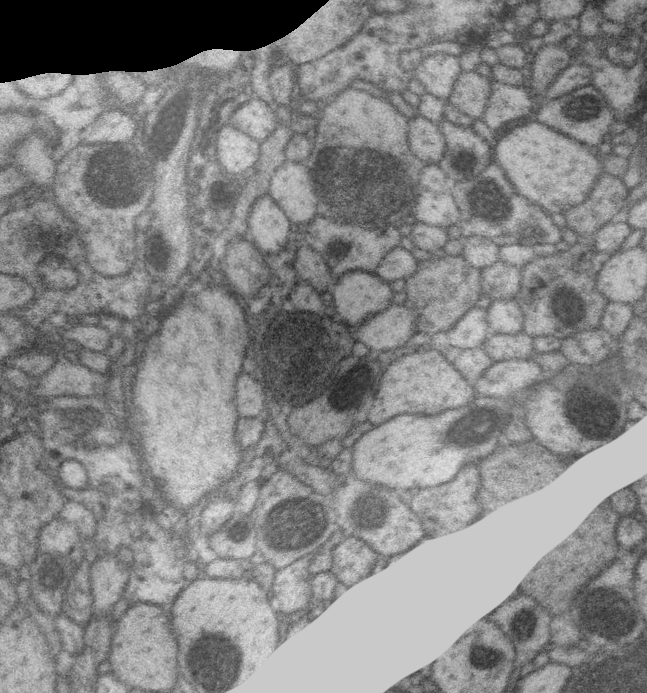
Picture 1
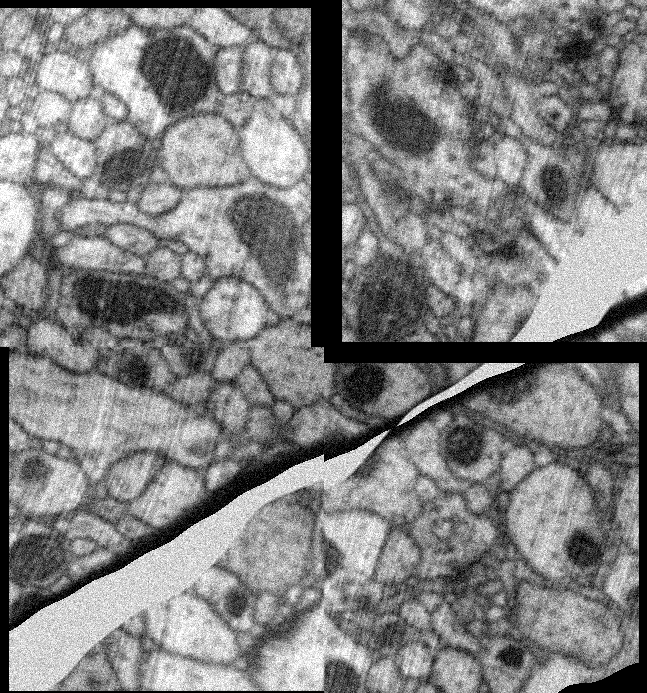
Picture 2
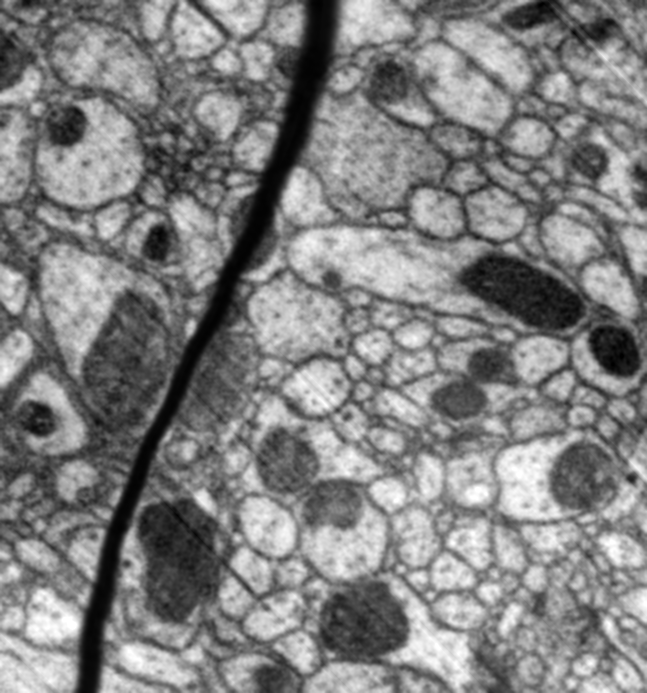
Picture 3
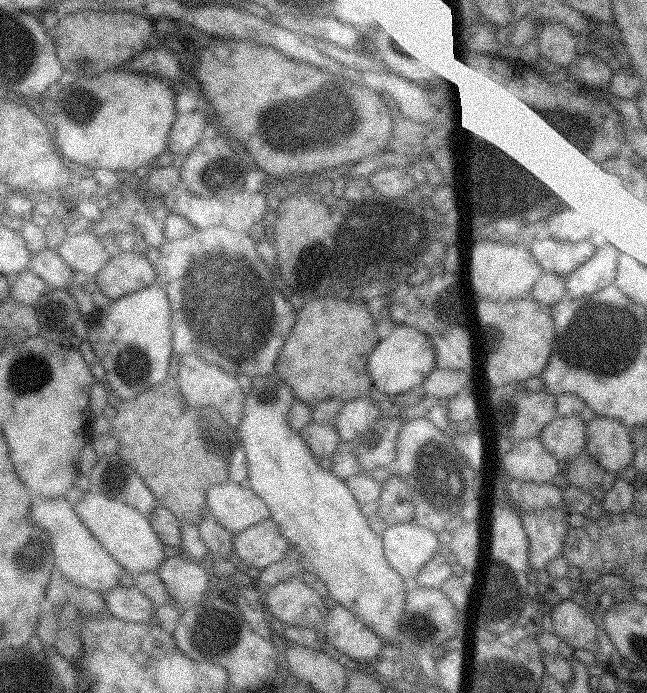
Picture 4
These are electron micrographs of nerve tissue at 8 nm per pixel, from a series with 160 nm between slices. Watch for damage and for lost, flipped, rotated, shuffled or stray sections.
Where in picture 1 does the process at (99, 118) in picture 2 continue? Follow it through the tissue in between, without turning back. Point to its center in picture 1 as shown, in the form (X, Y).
(470, 98)

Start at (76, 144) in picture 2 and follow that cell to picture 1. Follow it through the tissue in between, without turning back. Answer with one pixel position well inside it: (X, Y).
(510, 103)

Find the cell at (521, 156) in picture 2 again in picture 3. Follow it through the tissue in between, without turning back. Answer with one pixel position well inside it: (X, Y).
(72, 473)

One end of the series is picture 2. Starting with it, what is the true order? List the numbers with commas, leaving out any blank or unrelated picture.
2, 4, 3, 1

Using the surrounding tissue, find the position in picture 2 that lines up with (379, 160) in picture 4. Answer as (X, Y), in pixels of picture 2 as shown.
(466, 275)

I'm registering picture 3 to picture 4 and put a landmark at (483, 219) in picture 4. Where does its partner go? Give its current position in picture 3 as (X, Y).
(212, 521)

